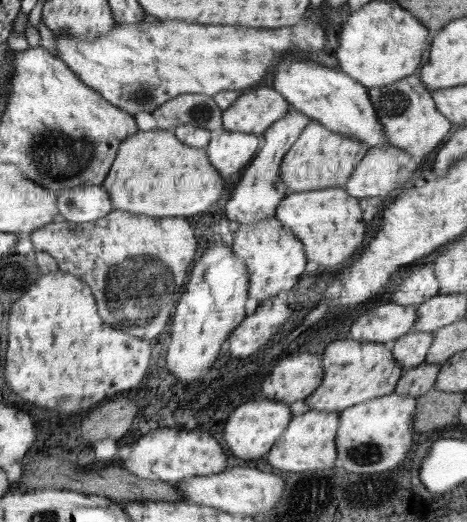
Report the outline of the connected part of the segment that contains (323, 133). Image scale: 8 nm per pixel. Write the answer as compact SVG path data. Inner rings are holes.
M308 122L280 164L280 173L289 193L344 187L349 175L362 161L369 147L360 140L330 131L321 123Z

